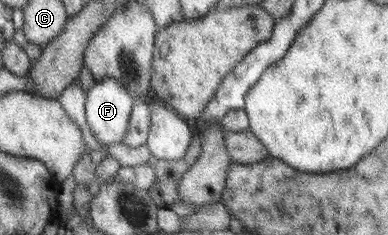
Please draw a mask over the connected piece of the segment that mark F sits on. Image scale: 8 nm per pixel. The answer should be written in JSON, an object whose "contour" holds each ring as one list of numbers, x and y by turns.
{"contour":[[114,78,95,82,86,92,85,114,88,127,98,143,105,146,123,143,126,134,129,134,133,105,137,101]]}

